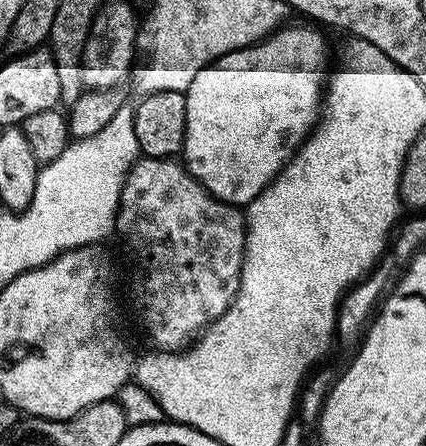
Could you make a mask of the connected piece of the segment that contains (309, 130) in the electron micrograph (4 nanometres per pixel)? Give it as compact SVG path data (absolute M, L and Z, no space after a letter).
M313 25L289 26L282 26L259 43L217 56L214 63L195 73L195 81L191 81L185 91L187 125L183 162L204 187L224 203L247 205L259 197L318 126L323 111L323 88L330 70L326 32Z

